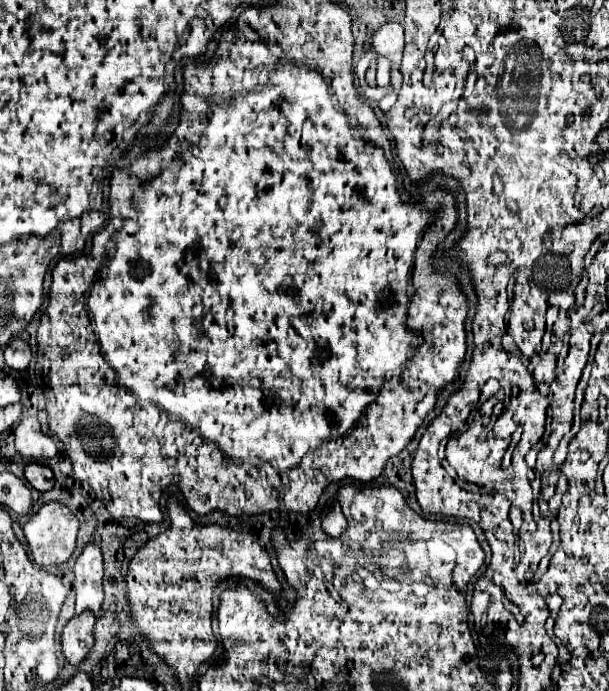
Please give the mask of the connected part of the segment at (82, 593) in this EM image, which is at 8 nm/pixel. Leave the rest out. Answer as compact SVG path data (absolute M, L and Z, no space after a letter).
M92 540L84 546L82 554L74 564L74 588L76 588L76 614L86 608L100 616L100 606L104 600L102 592L102 550Z

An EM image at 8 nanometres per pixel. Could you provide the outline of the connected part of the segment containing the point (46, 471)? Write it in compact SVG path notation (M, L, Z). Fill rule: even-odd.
M36 462L26 464L24 476L40 492L46 492L46 490L50 490L54 486L54 474L52 474L52 470L48 466L42 466L42 464L36 464Z

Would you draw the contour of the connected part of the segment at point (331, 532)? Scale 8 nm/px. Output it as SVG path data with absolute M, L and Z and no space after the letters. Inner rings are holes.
M338 502L330 504L326 516L322 518L322 530L324 530L328 536L340 536L340 534L346 530L346 526L348 526L348 522L346 522L346 518L344 518L344 514L342 514L340 504L338 504Z

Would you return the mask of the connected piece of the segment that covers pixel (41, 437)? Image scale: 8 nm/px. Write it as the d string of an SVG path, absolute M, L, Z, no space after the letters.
M32 418L22 420L16 426L14 434L16 434L16 450L22 456L28 456L32 460L50 460L58 452L56 442L40 430L38 420Z

